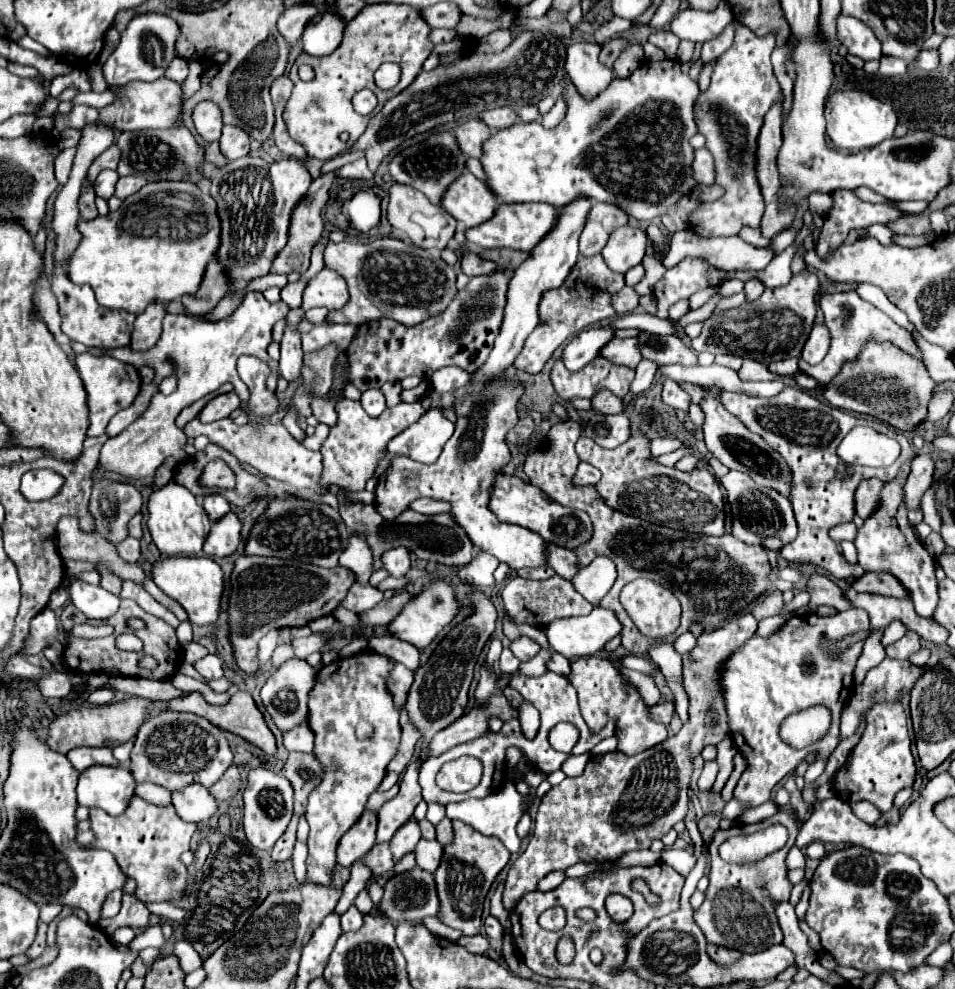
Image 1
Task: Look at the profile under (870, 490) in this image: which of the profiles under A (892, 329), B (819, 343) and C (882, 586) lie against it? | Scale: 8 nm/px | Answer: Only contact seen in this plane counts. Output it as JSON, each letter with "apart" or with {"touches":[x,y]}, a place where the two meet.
{"A":"apart","B":"apart","C":"apart"}

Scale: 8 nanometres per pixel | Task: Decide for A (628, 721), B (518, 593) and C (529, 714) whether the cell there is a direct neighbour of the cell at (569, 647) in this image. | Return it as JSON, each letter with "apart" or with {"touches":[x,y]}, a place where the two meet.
{"A":{"touches":[586,656]},"B":{"touches":[569,617]},"C":"apart"}

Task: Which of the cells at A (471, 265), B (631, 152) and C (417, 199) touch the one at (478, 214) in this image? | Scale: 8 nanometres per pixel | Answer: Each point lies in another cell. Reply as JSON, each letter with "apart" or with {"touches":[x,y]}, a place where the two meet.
{"A":"apart","B":{"touches":[490,188]},"C":{"touches":[449,214]}}

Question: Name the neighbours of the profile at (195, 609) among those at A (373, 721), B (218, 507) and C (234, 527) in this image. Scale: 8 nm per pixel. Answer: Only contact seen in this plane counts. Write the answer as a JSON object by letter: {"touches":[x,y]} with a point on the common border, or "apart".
{"A":"apart","B":"apart","C":{"touches":[210,556]}}

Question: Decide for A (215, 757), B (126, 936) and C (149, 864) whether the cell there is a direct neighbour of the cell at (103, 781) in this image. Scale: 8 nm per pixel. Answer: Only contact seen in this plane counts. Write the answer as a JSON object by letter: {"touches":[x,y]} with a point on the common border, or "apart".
{"A":{"touches":[132,774]},"B":"apart","C":{"touches":[112,814]}}

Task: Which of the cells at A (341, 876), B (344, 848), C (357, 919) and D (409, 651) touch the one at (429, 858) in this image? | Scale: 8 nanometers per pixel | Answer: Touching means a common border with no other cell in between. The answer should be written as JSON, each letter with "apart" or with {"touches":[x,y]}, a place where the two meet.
{"A":"apart","B":"apart","C":"apart","D":"apart"}

